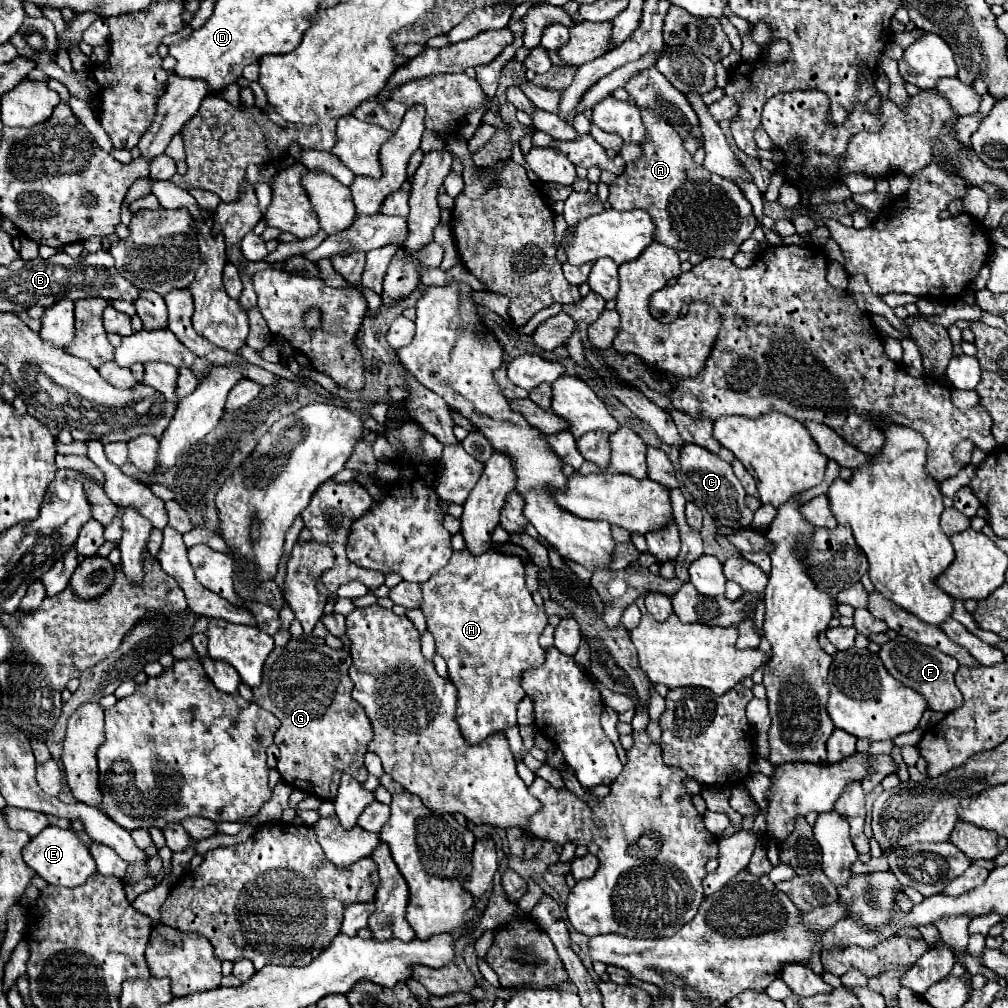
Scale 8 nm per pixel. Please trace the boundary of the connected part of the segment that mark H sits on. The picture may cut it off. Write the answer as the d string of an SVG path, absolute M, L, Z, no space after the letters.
M468 550L452 552L450 562L448 562L440 572L432 574L430 580L426 580L426 582L422 584L422 612L424 612L426 620L428 620L428 632L430 632L430 634L434 636L434 640L436 640L436 652L446 660L448 672L450 672L450 680L452 680L452 684L454 684L456 690L458 690L456 722L458 722L458 726L460 726L460 732L462 732L464 740L466 740L468 744L478 744L478 742L482 742L486 736L490 736L490 734L494 734L494 732L506 732L508 728L518 726L518 722L516 722L516 708L518 708L518 702L526 696L526 692L524 692L520 680L522 680L522 674L524 674L528 668L538 668L538 666L544 664L546 650L538 644L538 638L540 638L544 626L548 624L548 616L544 614L544 610L536 608L536 604L534 604L534 600L532 600L532 594L530 594L528 588L526 588L526 574L524 574L524 564L520 562L520 558L516 558L516 556L506 556L506 554L498 552L498 550L488 550L488 552L480 554L480 556L474 556L474 554L470 554Z

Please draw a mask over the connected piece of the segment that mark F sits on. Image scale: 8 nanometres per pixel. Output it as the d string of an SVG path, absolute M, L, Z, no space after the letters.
M896 636L894 640L888 640L884 646L880 646L878 652L880 660L884 662L886 670L900 680L902 684L906 684L908 688L920 692L926 700L930 710L934 712L952 712L958 706L962 706L962 694L954 684L954 674L958 670L958 660L924 644L916 644L914 640L908 640L904 636Z

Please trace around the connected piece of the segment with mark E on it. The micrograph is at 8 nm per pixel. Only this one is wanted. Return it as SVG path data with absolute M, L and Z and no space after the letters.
M48 826L44 828L38 836L30 840L30 844L24 846L22 850L24 862L36 870L40 878L44 878L52 886L66 886L74 888L80 886L96 872L96 862L90 856L90 850L84 842L78 840L78 836L72 830L64 830L58 826Z

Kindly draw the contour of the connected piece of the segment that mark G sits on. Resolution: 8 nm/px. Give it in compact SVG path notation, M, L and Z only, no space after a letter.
M304 636L300 640L290 640L284 648L274 648L264 662L264 676L260 688L254 688L254 702L264 710L270 710L280 718L280 728L276 730L274 744L280 748L280 760L276 770L282 780L304 794L318 796L322 800L330 800L330 784L334 772L348 772L358 782L364 782L368 770L364 768L364 754L368 750L368 742L374 736L372 724L360 704L352 700L352 682L348 676L348 668L352 658L346 650L330 650L322 638Z

